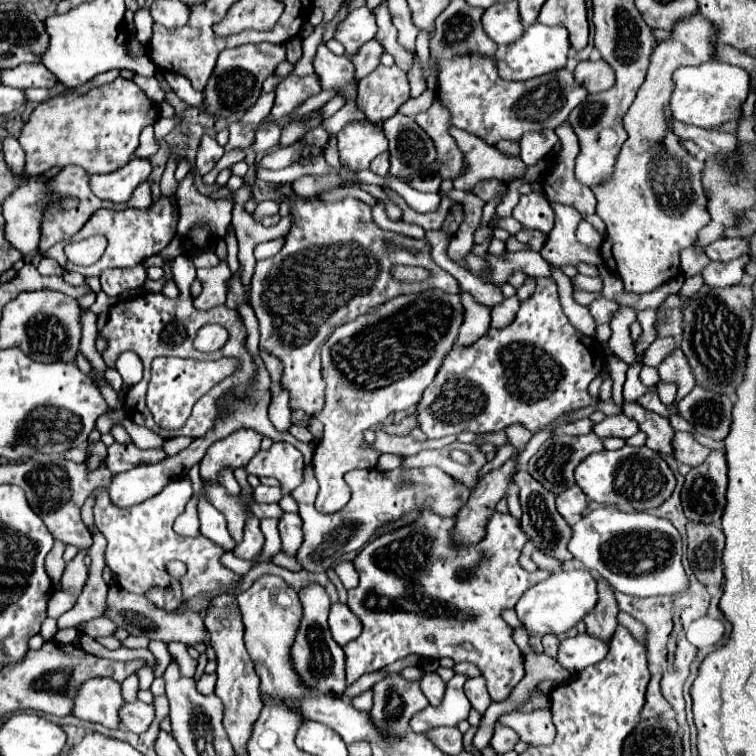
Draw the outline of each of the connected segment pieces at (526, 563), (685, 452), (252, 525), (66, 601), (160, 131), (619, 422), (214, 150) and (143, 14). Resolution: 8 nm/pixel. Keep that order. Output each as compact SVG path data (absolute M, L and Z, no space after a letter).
M526 545L519 557L520 565L528 572L533 572L538 569L536 564L533 563L533 561L531 560L531 557L530 557L533 549L534 549L533 546Z
M676 433L676 441L672 445L674 445L674 457L690 467L702 465L712 453L710 447L700 445L690 433Z
M250 517L246 521L242 541L234 547L234 555L242 557L242 559L254 559L260 553L262 545L264 545L264 535L260 531L260 521Z
M56 591L48 601L47 616L58 619L62 614L72 609L77 603L77 598L63 591Z
M174 115L174 117L168 117L168 119L160 119L160 123L154 125L156 139L162 139L162 137L168 135L174 127L178 127L180 123L182 123L182 117L180 117L180 115Z
M618 415L618 417L606 417L602 423L596 423L594 427L594 433L604 439L604 437L622 437L622 439L628 439L632 435L636 435L640 429L638 429L638 423L628 419L626 415Z
M204 135L196 155L196 167L199 174L206 175L208 171L212 171L222 155L224 155L224 147L220 147L210 135Z
M148 9L134 11L134 33L136 33L136 37L140 37L142 45L146 45L152 37L152 23L154 21L152 21Z

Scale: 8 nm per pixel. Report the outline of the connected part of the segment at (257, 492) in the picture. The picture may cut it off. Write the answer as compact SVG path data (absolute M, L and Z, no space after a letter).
M258 485L258 487L254 489L254 501L256 501L256 503L278 503L280 499L282 499L280 487Z

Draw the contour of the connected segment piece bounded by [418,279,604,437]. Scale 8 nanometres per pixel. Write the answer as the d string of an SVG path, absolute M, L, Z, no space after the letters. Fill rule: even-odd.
M536 279L534 295L520 303L512 325L490 329L472 347L454 347L452 355L444 359L444 367L440 367L432 387L428 387L418 405L418 427L428 437L458 435L462 431L496 433L516 423L524 425L530 433L536 433L568 411L596 407L600 399L590 395L588 385L598 375L604 361L596 359L594 347L594 339L584 337L564 315L556 283L552 279Z

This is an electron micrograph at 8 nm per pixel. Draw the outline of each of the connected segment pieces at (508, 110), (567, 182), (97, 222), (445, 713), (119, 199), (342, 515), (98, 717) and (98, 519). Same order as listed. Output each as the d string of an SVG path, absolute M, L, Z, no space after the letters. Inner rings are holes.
M458 57L444 61L438 85L438 97L446 107L450 107L452 125L478 135L488 145L502 139L520 141L520 137L530 131L556 129L568 119L570 111L586 99L586 95L588 91L568 69L558 69L528 81L504 81L496 75L494 61L482 57Z
M568 123L556 129L556 135L560 137L560 157L556 169L544 179L544 191L550 201L570 205L578 213L588 215L594 213L596 207L596 197L588 185L580 183L574 175L574 159L578 155L578 137L572 131Z
M162 197L158 203L154 203L152 207L148 209L124 209L124 211L108 211L108 209L100 209L96 211L88 223L70 239L70 241L78 241L78 239L84 239L86 235L104 235L108 239L108 247L104 251L104 255L100 257L98 263L90 265L90 267L76 267L72 265L64 255L62 255L62 243L56 243L54 247L50 247L48 251L42 253L42 257L52 257L56 259L66 271L78 271L82 273L84 277L98 277L100 271L104 269L114 269L114 267L134 267L136 263L152 257L152 255L158 255L170 241L172 237L176 235L176 221L178 221L178 215L174 213L170 201L166 197Z
M454 675L446 685L442 703L438 707L426 707L416 717L412 717L412 731L428 733L436 727L458 727L458 723L468 717L468 711L472 707L462 691L464 681L464 675Z
M130 159L124 167L108 173L108 175L92 175L90 177L90 189L96 197L112 201L112 203L124 203L130 199L132 191L146 181L150 175L152 165L146 159Z
M310 465L304 471L302 485L292 491L292 497L300 505L302 531L304 531L304 543L296 559L302 563L306 571L312 571L312 573L328 571L336 563L336 557L360 551L368 543L368 539L376 533L376 529L398 521L404 513L410 513L410 511L420 513L424 509L430 509L432 513L440 517L452 517L456 515L456 509L464 507L470 497L470 491L464 485L454 481L450 475L446 475L438 467L424 467L416 471L394 469L386 473L378 469L354 469L344 479L352 489L352 499L342 511L332 515L324 515L316 511L314 507L318 483Z
M98 677L84 683L76 697L74 715L84 721L100 723L108 729L120 727L120 707L124 705L122 685L108 677Z
M174 479L172 483L168 483L168 487L164 487L160 495L154 495L152 499L146 499L144 503L128 509L116 507L110 501L107 489L102 489L97 494L94 503L94 523L108 541L106 565L112 569L118 587L138 595L144 595L152 587L168 587L170 575L166 573L166 563L178 559L188 567L186 575L180 577L184 603L188 603L194 597L206 597L208 601L212 601L224 593L238 593L242 577L222 563L222 555L226 553L222 547L216 547L216 543L206 543L204 535L182 537L172 529L174 519L182 515L190 497L190 479Z

